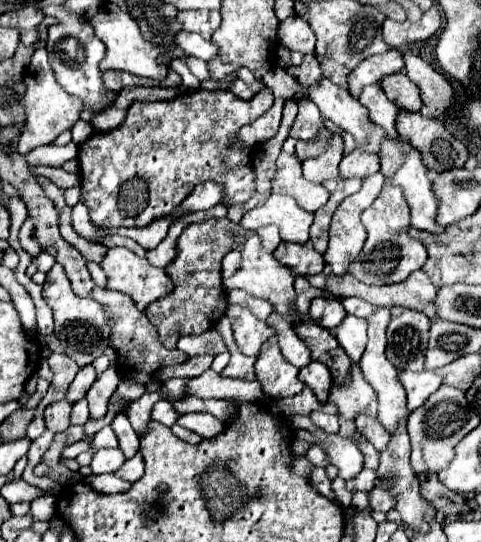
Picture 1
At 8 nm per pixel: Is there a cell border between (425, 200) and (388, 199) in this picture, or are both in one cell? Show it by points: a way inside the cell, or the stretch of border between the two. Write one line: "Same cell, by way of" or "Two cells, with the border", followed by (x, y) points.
Two cells, with the border (400, 142), (402, 154), (406, 155), (406, 159), (402, 167), (395, 173), (393, 183), (403, 190), (407, 198), (412, 226)

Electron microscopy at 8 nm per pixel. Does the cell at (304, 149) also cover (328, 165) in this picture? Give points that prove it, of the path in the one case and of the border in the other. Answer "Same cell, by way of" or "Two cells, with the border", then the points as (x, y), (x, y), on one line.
Two cells, with the border (302, 162), (306, 158), (317, 157), (317, 155), (321, 155), (325, 151), (331, 131)

